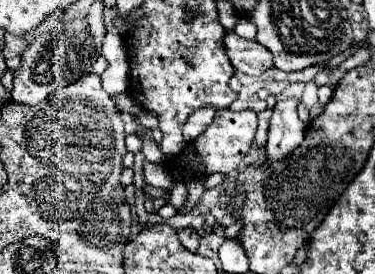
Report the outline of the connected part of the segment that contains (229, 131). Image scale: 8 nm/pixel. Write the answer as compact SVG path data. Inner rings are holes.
M219 109L215 113L213 123L207 127L203 135L195 139L195 149L199 155L199 161L203 163L207 173L231 173L247 155L247 151L253 145L253 137L257 131L257 113L251 109L243 111L231 111L231 109Z

